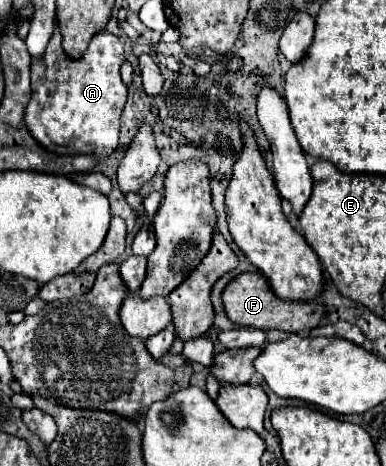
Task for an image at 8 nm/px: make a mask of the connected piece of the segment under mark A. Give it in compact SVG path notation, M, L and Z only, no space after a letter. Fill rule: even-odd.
M56 29L46 53L32 59L32 99L24 115L26 127L48 151L60 155L96 153L98 157L106 157L118 145L120 113L128 97L128 87L120 79L120 65L124 61L122 43L116 35L100 31L92 37L86 53L74 61L64 55L60 41L62 37Z

